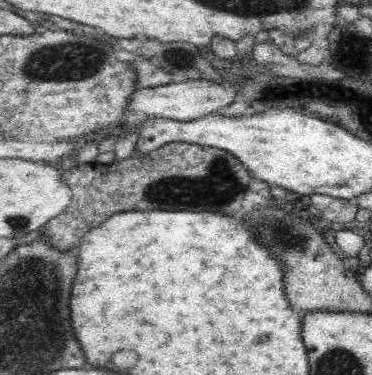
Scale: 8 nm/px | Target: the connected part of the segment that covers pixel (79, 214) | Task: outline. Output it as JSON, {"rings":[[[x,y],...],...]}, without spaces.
{"rings":[[[183,142],[169,143],[146,154],[141,154],[136,147],[127,159],[115,160],[110,164],[79,163],[68,159],[61,165],[60,172],[61,179],[71,188],[72,200],[59,215],[42,225],[39,231],[40,241],[48,243],[59,253],[76,251],[84,233],[92,227],[97,227],[111,215],[123,211],[193,211],[193,213],[207,211],[207,213],[223,213],[237,221],[239,215],[243,215],[243,199],[247,193],[250,174],[239,159],[226,151]]]}

